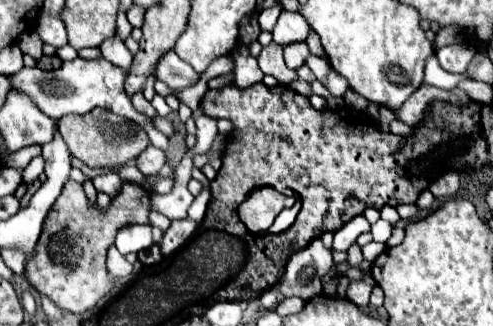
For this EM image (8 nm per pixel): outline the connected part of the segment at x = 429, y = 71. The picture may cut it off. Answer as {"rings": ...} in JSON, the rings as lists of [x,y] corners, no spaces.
{"rings":[[[429,57],[429,63],[425,65],[425,79],[423,83],[427,85],[433,85],[433,87],[439,87],[439,89],[445,89],[445,91],[451,91],[457,87],[457,83],[465,79],[465,75],[457,75],[457,73],[447,73],[437,57]]]}

